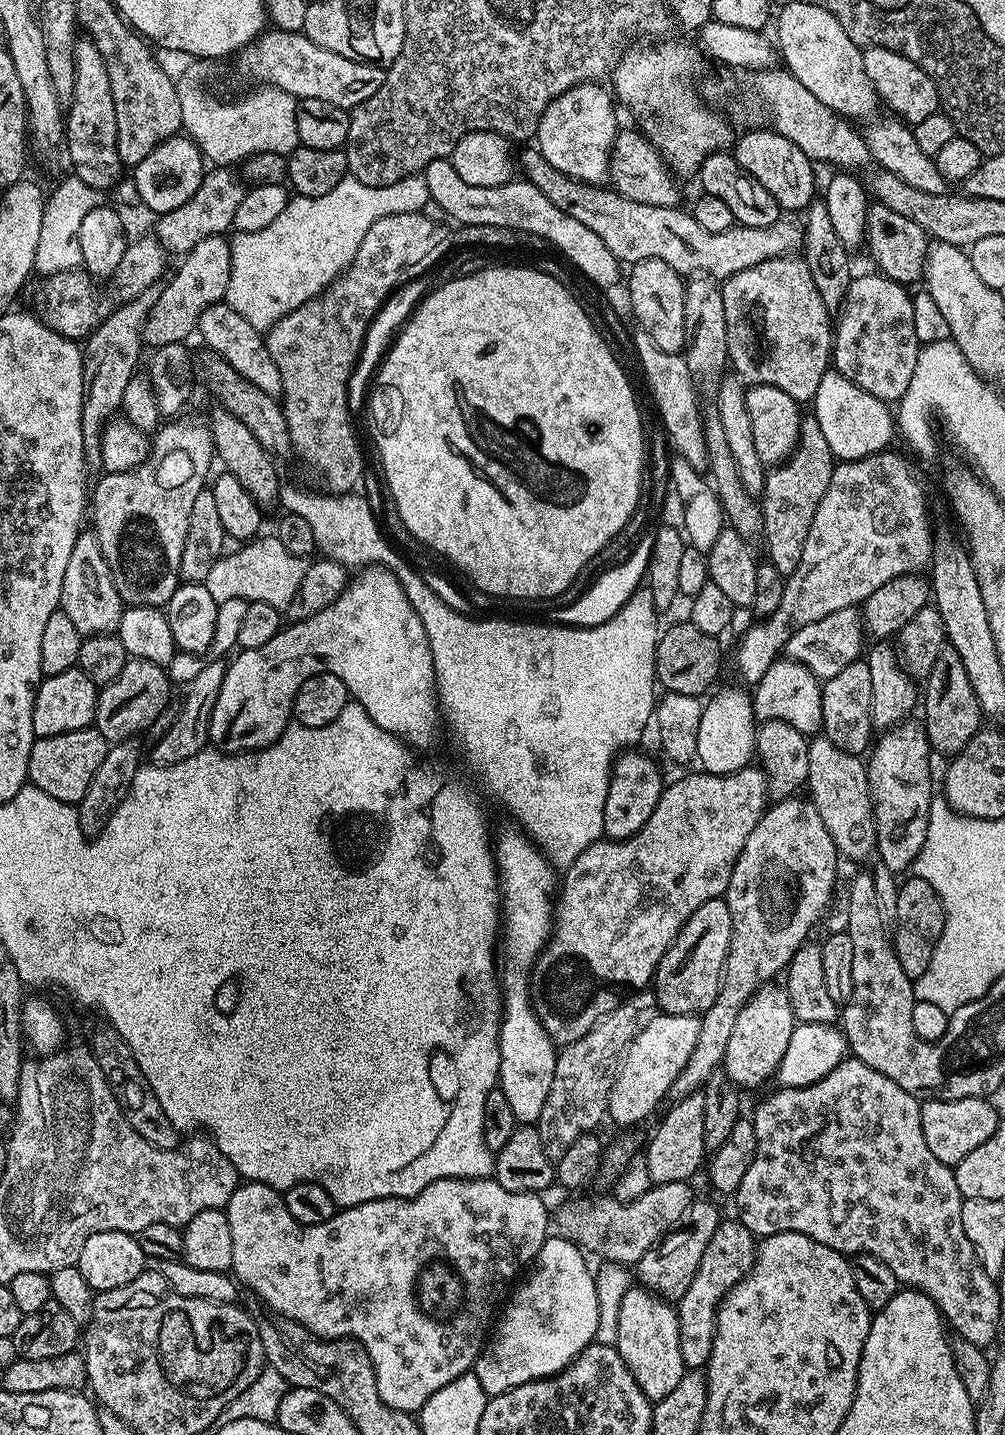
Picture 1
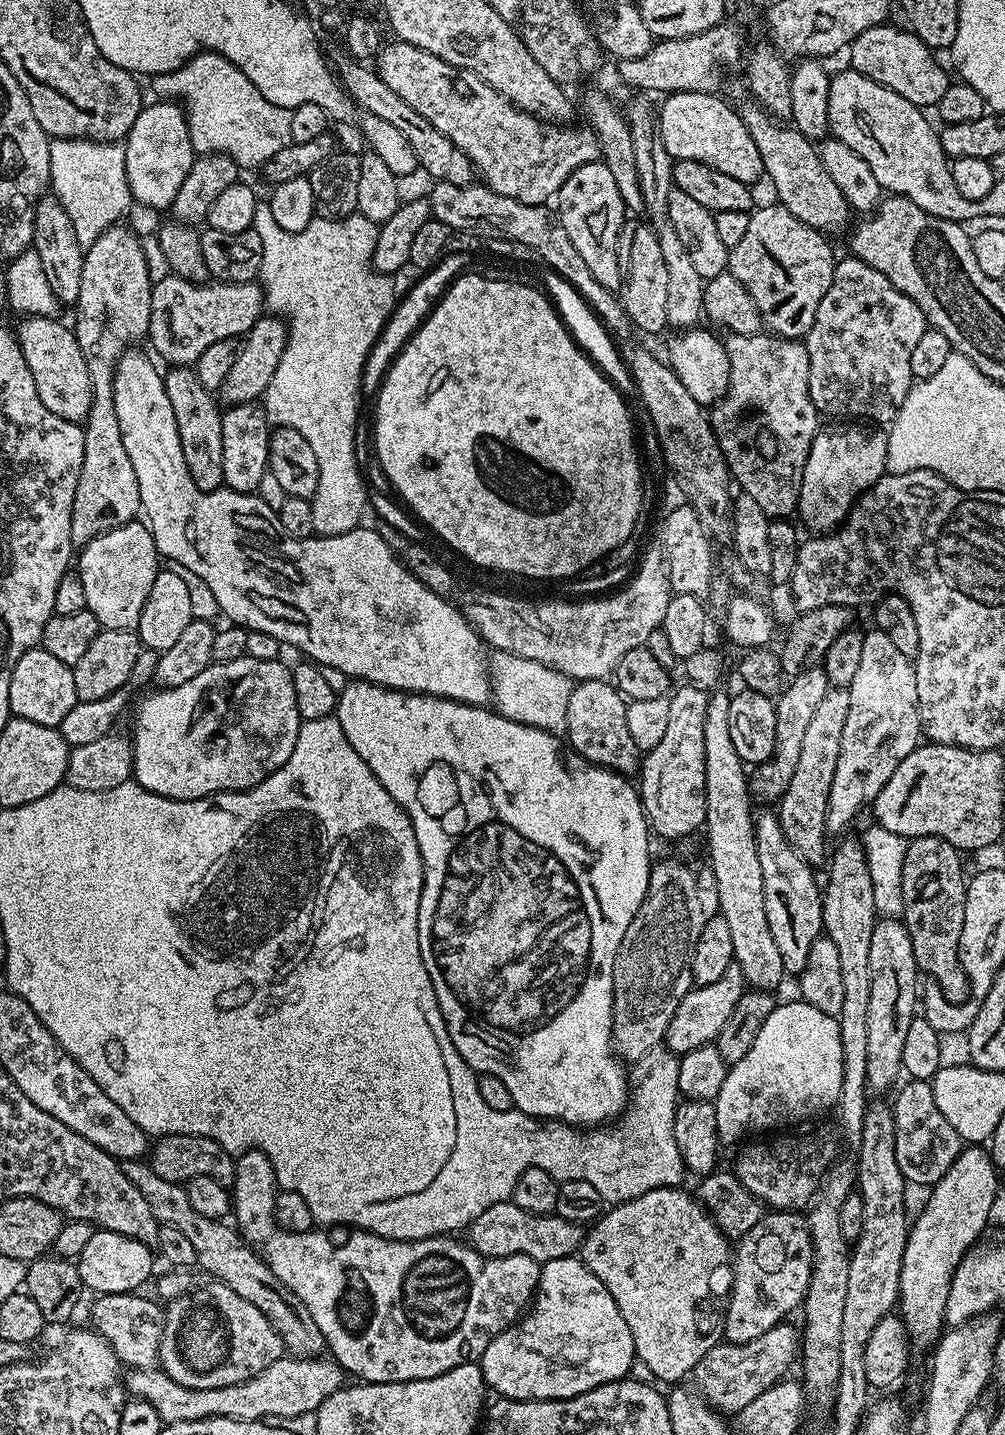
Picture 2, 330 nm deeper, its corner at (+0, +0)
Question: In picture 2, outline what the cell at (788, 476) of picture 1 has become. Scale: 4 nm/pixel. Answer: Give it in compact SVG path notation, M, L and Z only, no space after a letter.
M761 330L756 333L731 333L724 340L726 354L730 358L730 382L728 389L722 399L711 409L710 419L712 421L712 433L716 436L716 444L720 447L724 461L728 463L728 471L731 479L740 483L740 492L750 494L758 506L762 506L764 513L769 518L788 518L793 515L800 507L800 491L802 490L802 474L806 466L806 458L810 454L810 446L814 442L818 431L818 413L814 402L810 398L810 354L808 347L800 340L788 340L785 336L773 336L767 331Z

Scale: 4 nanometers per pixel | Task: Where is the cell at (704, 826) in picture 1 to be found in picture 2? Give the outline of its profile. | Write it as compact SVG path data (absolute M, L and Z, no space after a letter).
M817 666L810 670L802 670L802 674L791 677L783 685L782 691L775 697L776 726L774 738L776 739L776 751L764 764L759 765L751 773L751 795L758 801L779 801L786 794L786 786L790 786L790 778L794 778L794 769L798 767L798 757L802 754L802 741L813 715L818 711L818 705L822 698L826 698L830 685L823 667Z

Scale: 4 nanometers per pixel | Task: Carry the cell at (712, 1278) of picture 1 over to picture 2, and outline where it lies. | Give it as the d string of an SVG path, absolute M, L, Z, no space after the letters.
M772 1210L763 1216L745 1236L739 1237L732 1261L732 1292L724 1309L723 1339L729 1344L745 1344L750 1338L759 1338L766 1330L781 1323L792 1311L804 1303L804 1295L812 1277L812 1239L808 1221L796 1210Z

